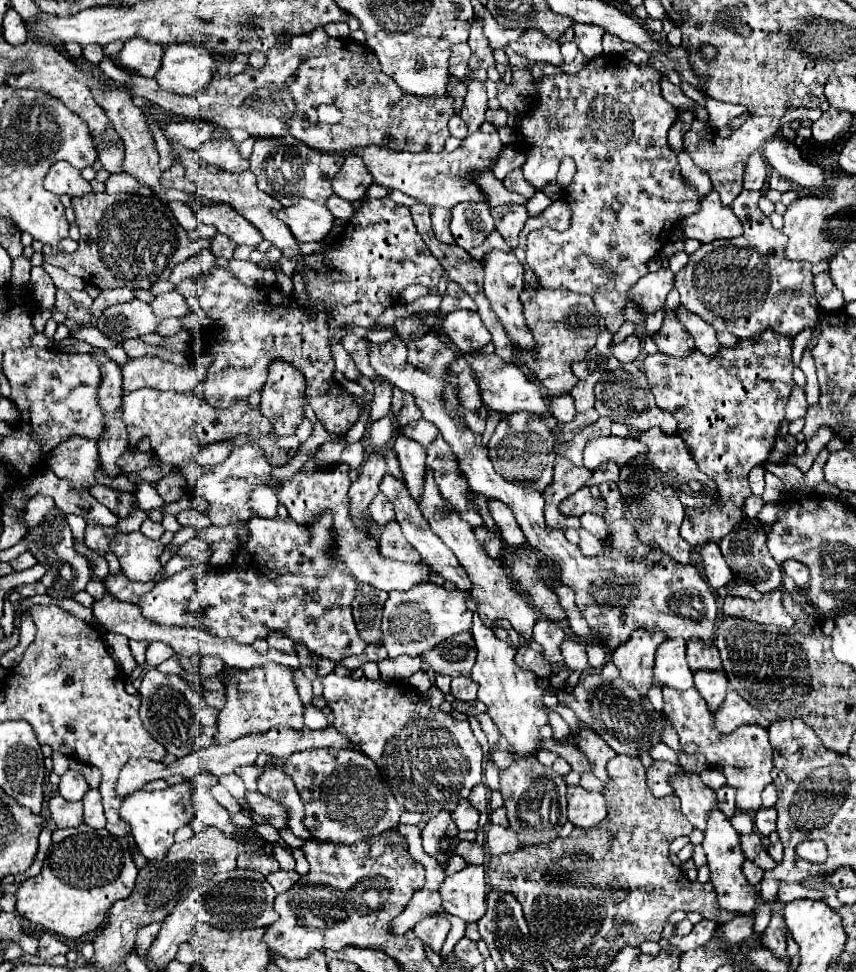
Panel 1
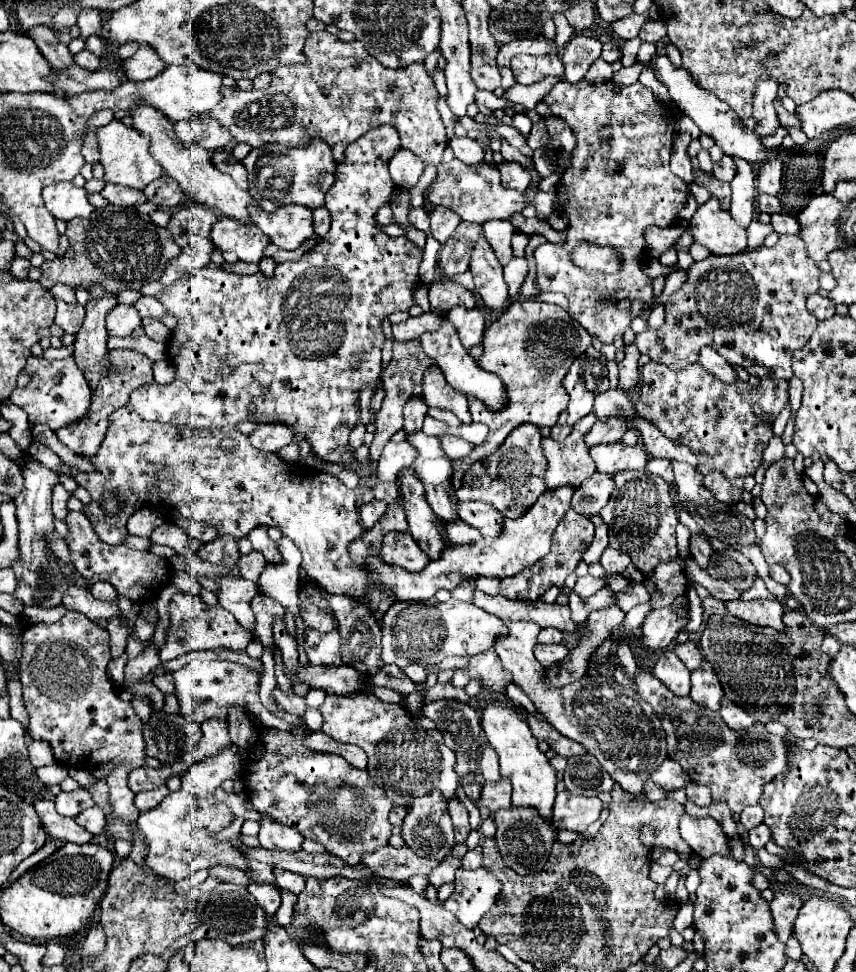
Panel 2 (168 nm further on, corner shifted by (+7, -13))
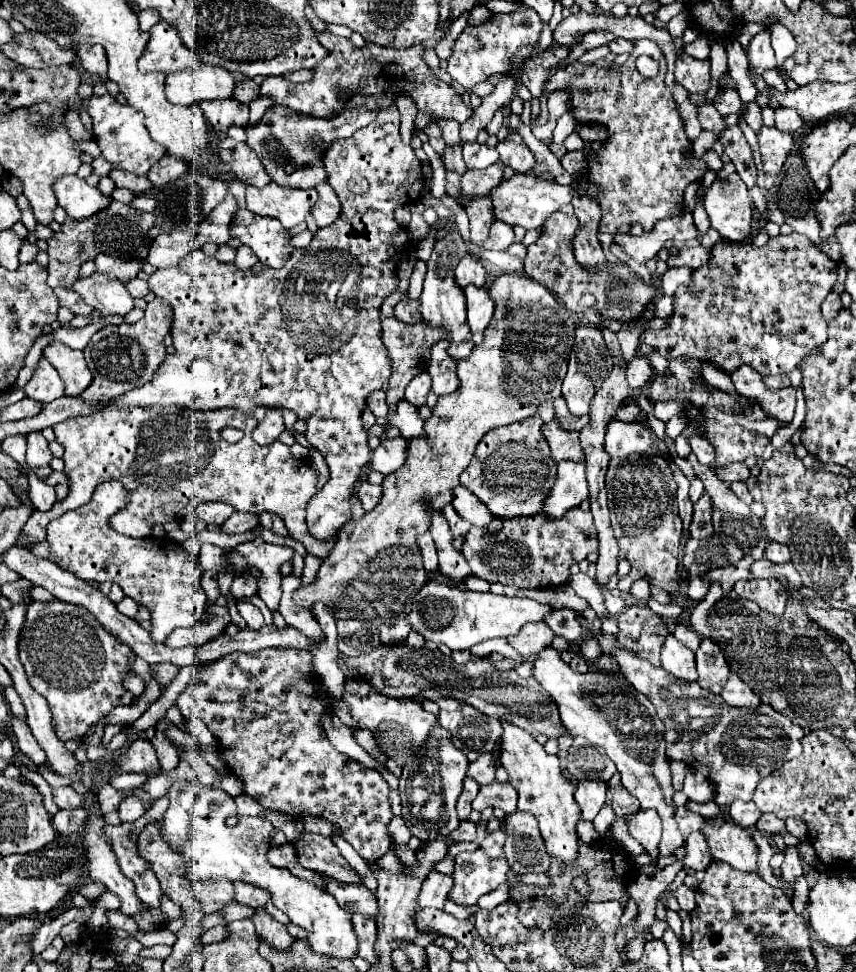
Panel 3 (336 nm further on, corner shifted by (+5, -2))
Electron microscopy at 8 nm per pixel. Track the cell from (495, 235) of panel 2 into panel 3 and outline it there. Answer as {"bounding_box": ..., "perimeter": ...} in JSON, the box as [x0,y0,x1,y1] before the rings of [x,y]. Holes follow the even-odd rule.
{"bounding_box":[482,221,514,251],"perimeter":[[[496,221],[490,229],[488,239],[482,243],[482,247],[490,249],[490,251],[506,251],[512,243],[514,243],[512,227],[506,225],[504,221]]]}

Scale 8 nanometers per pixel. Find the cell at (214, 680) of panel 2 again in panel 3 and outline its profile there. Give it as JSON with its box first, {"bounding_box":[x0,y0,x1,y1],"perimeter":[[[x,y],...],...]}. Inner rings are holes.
{"bounding_box":[176,649,392,861],"perimeter":[[[262,649],[256,653],[230,653],[202,665],[198,681],[190,683],[176,701],[182,717],[200,719],[214,733],[220,745],[220,755],[228,769],[242,779],[244,793],[272,811],[280,811],[292,817],[324,817],[340,827],[342,837],[358,851],[366,861],[380,859],[390,847],[392,839],[386,825],[392,819],[388,803],[388,783],[376,769],[370,769],[348,755],[336,751],[322,729],[322,717],[330,707],[318,707],[318,695],[324,693],[314,681],[316,669],[312,665],[312,653],[306,649]]]}

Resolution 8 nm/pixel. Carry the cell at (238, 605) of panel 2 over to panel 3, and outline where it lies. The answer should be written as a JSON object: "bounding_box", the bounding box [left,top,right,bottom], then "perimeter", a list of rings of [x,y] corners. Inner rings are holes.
{"bounding_box":[238,601,264,629],"perimeter":[[[244,601],[244,603],[238,603],[238,613],[242,615],[247,623],[247,627],[250,629],[260,629],[264,625],[264,617],[262,613],[258,611],[258,607],[254,607],[252,603]]]}

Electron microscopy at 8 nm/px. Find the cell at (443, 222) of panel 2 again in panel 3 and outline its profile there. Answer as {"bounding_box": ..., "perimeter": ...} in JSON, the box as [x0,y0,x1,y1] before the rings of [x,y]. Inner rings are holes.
{"bounding_box":[462,159,506,197],"perimeter":[[[498,159],[488,169],[468,171],[466,177],[462,177],[462,193],[464,193],[464,197],[470,197],[472,193],[490,193],[504,179],[504,167],[506,165]]]}

